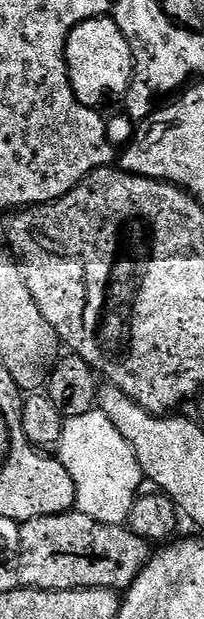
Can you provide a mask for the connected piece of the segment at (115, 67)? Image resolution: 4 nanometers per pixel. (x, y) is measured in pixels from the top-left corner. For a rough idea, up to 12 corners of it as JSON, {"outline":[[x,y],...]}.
{"outline":[[107,16],[75,25],[66,45],[79,103],[124,96],[135,70]]}

